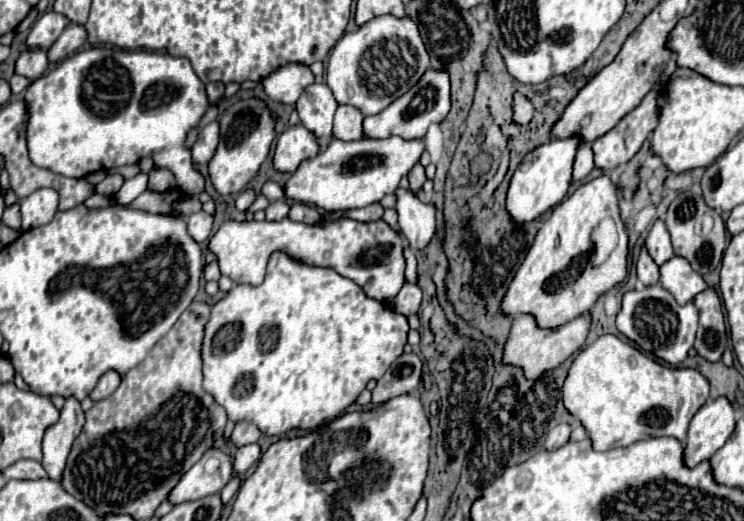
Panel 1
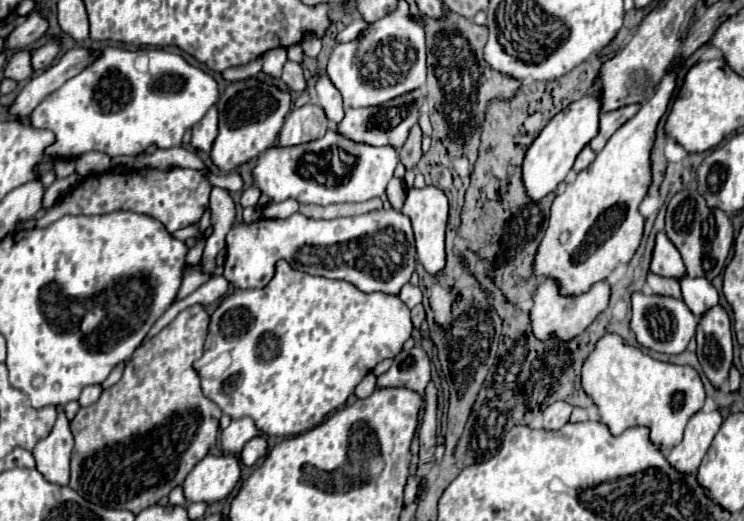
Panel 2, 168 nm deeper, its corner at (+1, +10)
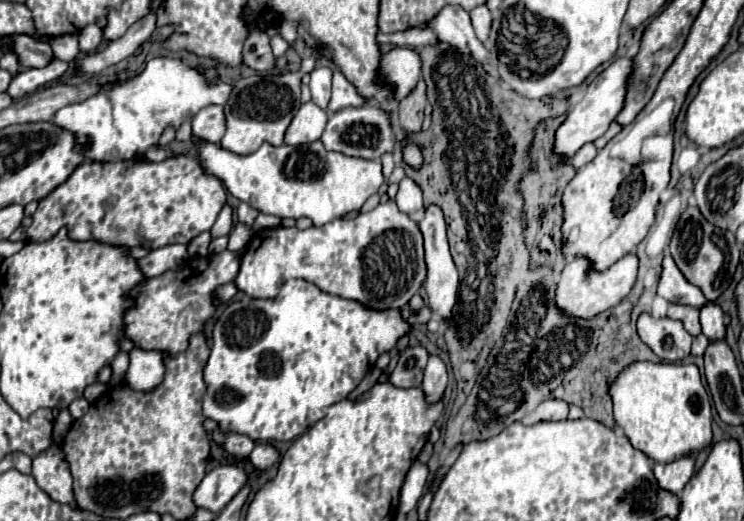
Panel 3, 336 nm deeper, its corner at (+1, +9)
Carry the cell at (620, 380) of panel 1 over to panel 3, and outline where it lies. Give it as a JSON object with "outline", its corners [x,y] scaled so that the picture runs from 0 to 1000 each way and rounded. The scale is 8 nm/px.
{"outline":[[[851,693],[819,739],[824,800],[851,858],[883,889],[937,869],[956,850],[956,774],[934,701]]]}

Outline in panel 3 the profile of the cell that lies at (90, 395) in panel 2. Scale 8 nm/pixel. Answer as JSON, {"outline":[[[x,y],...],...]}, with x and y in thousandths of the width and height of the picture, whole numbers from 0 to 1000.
{"outline":[[[106,762],[106,766],[101,766],[101,770],[93,777],[93,789],[95,789],[95,797],[98,797],[101,804],[109,804],[109,800],[117,793],[117,785],[120,785],[120,770],[117,770],[114,762]]]}

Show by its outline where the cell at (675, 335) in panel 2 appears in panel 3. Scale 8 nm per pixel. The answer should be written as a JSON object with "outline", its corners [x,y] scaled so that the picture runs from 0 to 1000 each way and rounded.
{"outline":[[[872,601],[859,605],[856,639],[862,655],[870,658],[894,693],[915,693],[923,685],[931,655],[915,616],[899,608],[883,612]]]}

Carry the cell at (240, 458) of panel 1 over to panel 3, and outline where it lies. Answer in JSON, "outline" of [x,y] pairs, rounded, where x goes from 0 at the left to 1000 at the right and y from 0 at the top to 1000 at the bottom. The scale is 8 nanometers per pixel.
{"outline":[[[345,850],[340,869],[335,873],[335,885],[343,900],[362,900],[370,893],[375,869],[364,850]]]}

